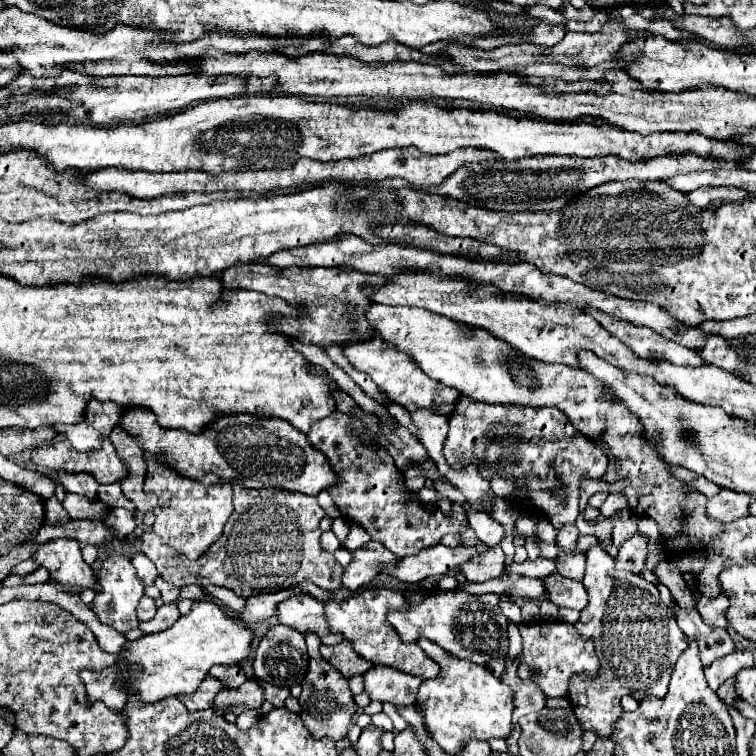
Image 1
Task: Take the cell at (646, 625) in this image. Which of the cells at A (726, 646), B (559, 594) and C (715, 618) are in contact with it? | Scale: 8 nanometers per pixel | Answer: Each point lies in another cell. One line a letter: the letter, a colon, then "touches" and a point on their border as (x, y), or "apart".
A: touches (678, 625)
B: touches (587, 594)
C: apart

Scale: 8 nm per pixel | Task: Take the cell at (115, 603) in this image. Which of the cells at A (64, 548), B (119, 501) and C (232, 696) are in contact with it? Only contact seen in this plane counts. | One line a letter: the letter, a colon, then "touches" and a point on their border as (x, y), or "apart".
A: touches (99, 583)
B: apart
C: apart

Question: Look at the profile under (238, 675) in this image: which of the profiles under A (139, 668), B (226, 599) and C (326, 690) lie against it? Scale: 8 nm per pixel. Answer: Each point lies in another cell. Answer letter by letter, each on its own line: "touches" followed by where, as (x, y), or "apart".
A: touches (221, 664)
B: apart
C: apart

